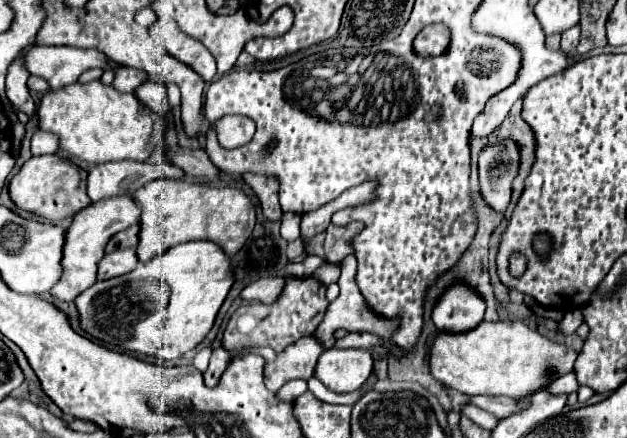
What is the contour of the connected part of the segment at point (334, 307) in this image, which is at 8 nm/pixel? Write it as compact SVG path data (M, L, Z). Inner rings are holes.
M347 255L345 259L343 259L343 263L341 263L341 277L339 277L339 281L337 281L337 285L341 287L341 295L335 299L335 301L331 301L329 303L329 309L327 309L327 313L325 313L325 319L323 319L323 323L319 323L319 327L313 331L313 337L323 345L323 349L331 349L335 343L333 343L333 331L335 329L339 329L339 327L343 327L343 329L347 329L347 331L369 331L369 333L375 333L375 335L379 335L381 339L385 339L385 341L391 341L391 335L393 335L393 331L395 331L395 321L391 323L391 319L379 319L377 315L371 315L371 311L365 307L365 303L363 303L363 297L361 297L361 293L359 293L359 287L357 287L357 283L355 283L355 267L357 267L357 259L355 259L355 255Z

